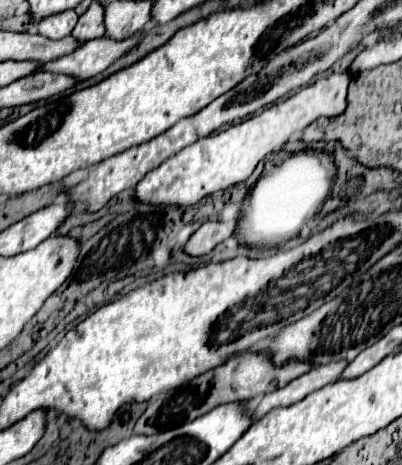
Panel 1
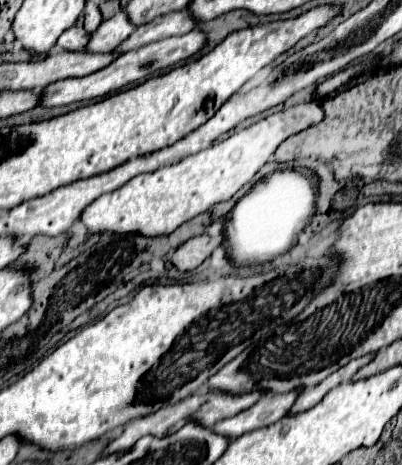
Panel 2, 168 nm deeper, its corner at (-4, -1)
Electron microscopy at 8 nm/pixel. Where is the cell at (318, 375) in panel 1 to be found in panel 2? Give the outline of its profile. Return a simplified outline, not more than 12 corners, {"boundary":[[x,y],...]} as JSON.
{"boundary":[[298,391],[264,395],[212,431],[238,439],[288,413]]}

